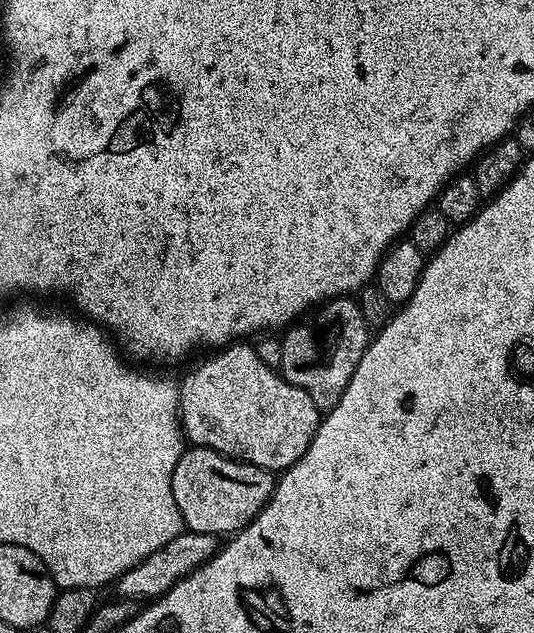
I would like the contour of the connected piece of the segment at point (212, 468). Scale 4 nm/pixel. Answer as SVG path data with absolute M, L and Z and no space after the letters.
M195 446L185 447L172 475L174 502L178 502L185 529L215 538L227 537L245 528L264 509L276 482L277 477L266 468L231 460L220 452Z

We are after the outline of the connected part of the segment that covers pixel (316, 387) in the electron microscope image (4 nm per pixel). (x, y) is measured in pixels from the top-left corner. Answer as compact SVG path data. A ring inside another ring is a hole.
M352 298L329 300L319 305L311 314L305 315L299 322L293 323L288 330L280 340L282 362L278 371L294 386L306 390L306 394L314 398L314 406L318 406L320 413L326 414L331 408L338 406L346 386L350 386L350 378L354 378L354 370L358 370L358 362L362 362L362 354L368 348L370 329L364 321L360 305Z

